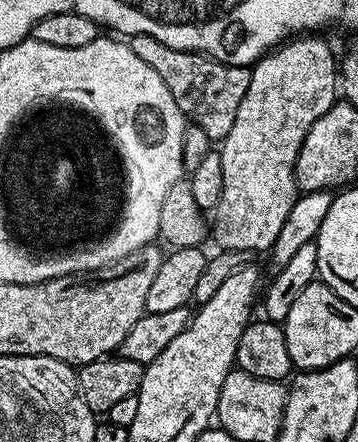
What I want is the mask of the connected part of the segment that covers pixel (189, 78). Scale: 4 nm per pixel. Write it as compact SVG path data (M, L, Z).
M151 34L130 36L127 43L141 61L147 62L147 66L151 66L151 70L163 78L163 86L171 90L171 98L175 98L179 110L190 125L201 127L213 142L220 142L227 134L231 134L239 102L243 102L247 86L251 86L251 71L248 67L225 64L222 60L213 60L201 52L175 50L159 42L159 38L151 38Z

